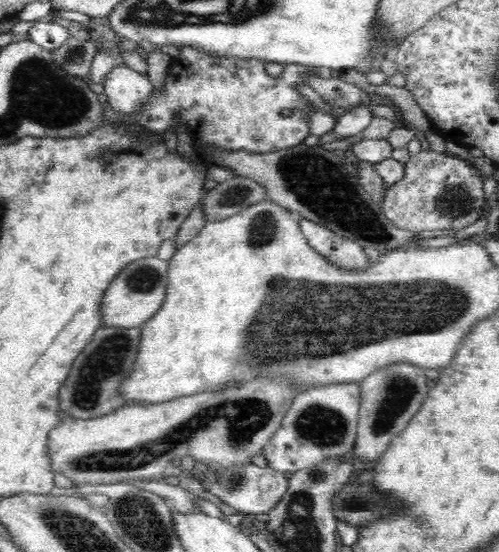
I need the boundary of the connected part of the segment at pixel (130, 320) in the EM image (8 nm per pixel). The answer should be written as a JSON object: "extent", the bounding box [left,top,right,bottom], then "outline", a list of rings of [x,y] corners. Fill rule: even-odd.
{"extent":[102,256,169,329],"outline":[[[156,256],[128,265],[106,289],[105,297],[102,297],[102,327],[128,329],[143,325],[150,317],[154,317],[165,301],[168,269],[169,261],[162,261]]]}

